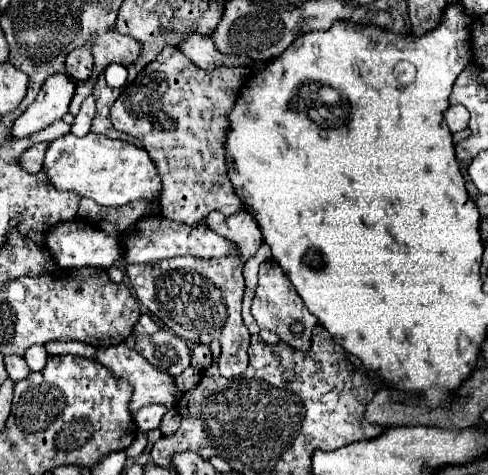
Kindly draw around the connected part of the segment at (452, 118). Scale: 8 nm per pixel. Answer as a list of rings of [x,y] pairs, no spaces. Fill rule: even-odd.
[[[450,106],[448,110],[446,110],[446,122],[448,122],[448,128],[450,128],[450,132],[458,132],[458,130],[464,130],[464,128],[468,128],[468,120],[470,120],[470,116],[468,116],[468,110],[464,108],[464,106]]]

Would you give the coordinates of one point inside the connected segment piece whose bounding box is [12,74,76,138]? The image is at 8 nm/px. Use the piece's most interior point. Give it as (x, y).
(51, 104)

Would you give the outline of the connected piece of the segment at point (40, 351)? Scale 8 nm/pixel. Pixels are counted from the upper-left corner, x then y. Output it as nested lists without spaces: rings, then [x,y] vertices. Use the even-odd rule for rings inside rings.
[[[30,346],[24,354],[24,360],[26,364],[36,372],[36,370],[42,370],[44,364],[46,364],[46,358],[48,358],[48,352],[44,350],[44,346]]]

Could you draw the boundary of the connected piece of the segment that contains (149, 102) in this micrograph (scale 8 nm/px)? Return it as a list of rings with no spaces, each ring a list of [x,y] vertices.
[[[166,48],[150,62],[132,84],[122,88],[122,94],[110,108],[110,118],[116,130],[130,134],[142,142],[150,158],[156,162],[156,168],[162,176],[162,194],[160,194],[160,214],[190,226],[198,226],[212,210],[222,214],[234,214],[242,210],[242,202],[234,194],[234,188],[228,180],[226,160],[224,160],[224,136],[228,130],[228,112],[238,98],[242,84],[252,76],[250,68],[236,66],[218,66],[214,70],[198,68],[190,58],[186,58],[178,48]]]

